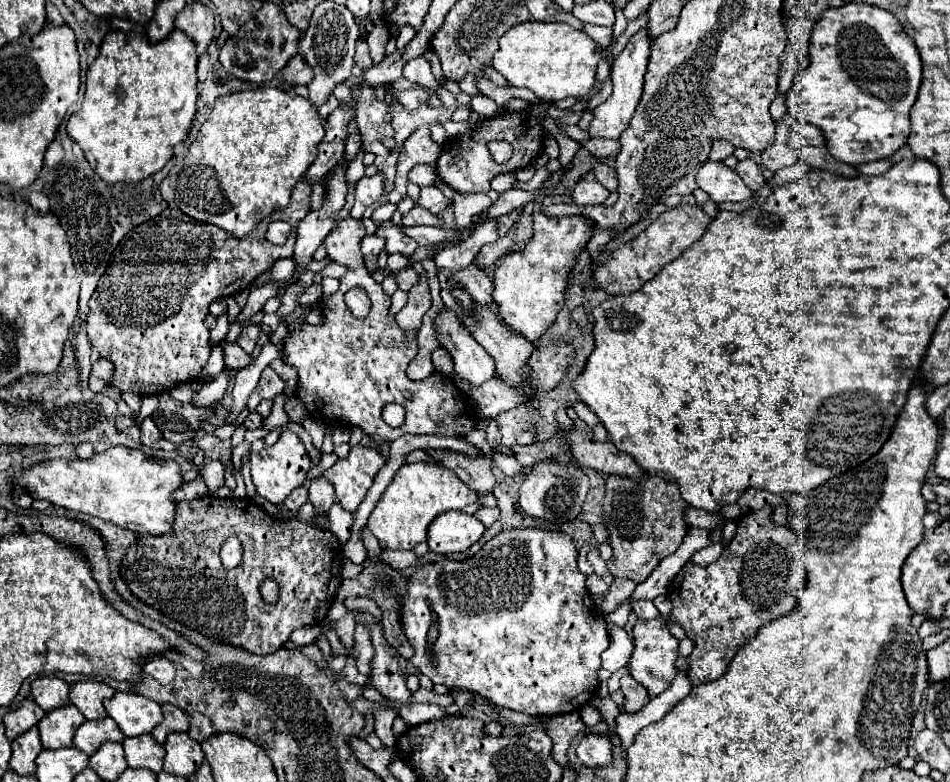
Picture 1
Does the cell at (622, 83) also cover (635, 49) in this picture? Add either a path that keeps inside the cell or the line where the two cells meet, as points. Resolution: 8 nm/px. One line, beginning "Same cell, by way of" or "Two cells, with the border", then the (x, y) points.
Same cell, by way of (630, 68)

